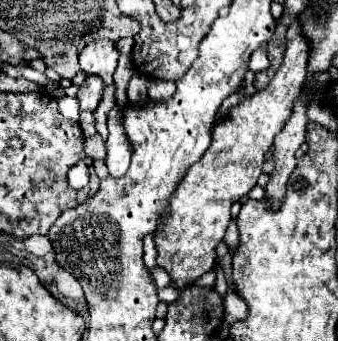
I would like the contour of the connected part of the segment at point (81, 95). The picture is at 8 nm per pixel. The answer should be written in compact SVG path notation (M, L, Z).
M89 75L77 93L81 111L95 111L99 99L101 99L101 93L103 93L103 81L97 75Z

